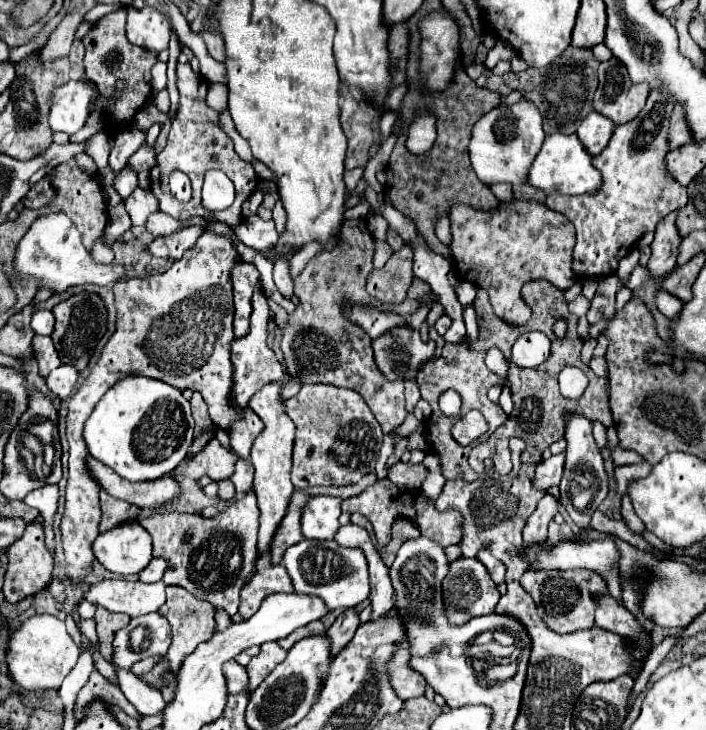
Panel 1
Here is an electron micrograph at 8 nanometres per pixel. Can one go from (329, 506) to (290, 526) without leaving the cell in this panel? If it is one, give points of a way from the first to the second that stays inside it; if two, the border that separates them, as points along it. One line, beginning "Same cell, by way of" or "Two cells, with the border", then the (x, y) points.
Two cells, with the border (305, 538), (304, 535), (302, 535), (300, 525), (301, 514), (302, 509), (306, 506), (306, 503), (311, 499), (311, 497)

